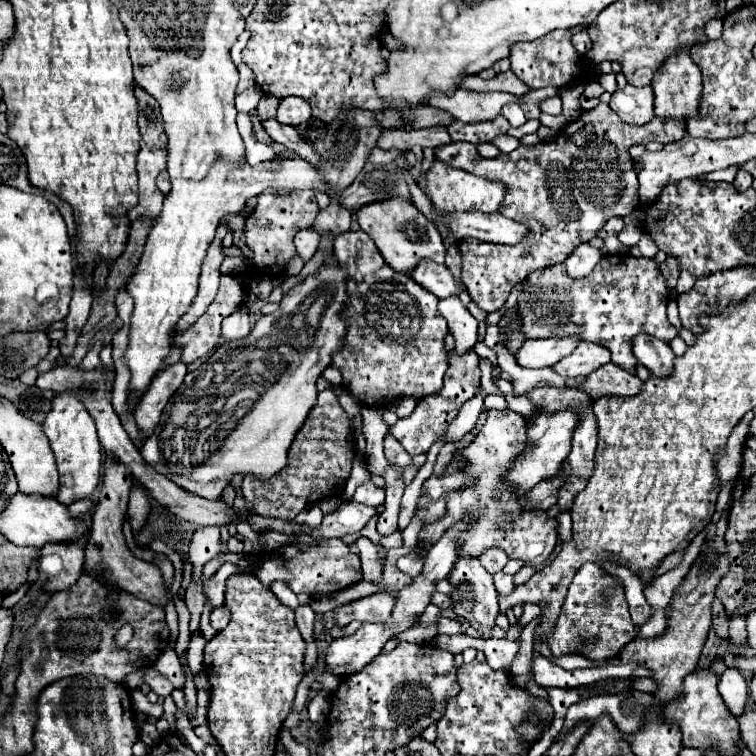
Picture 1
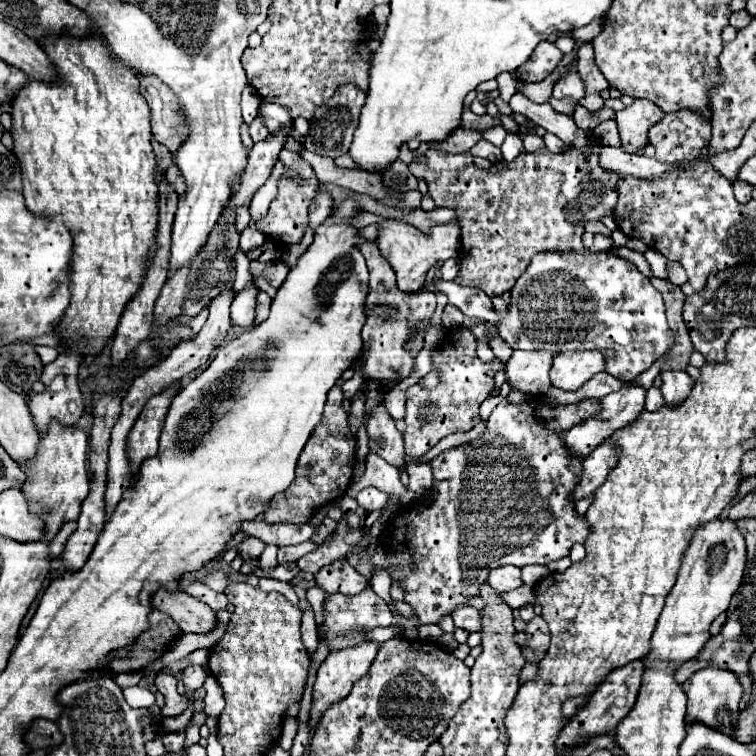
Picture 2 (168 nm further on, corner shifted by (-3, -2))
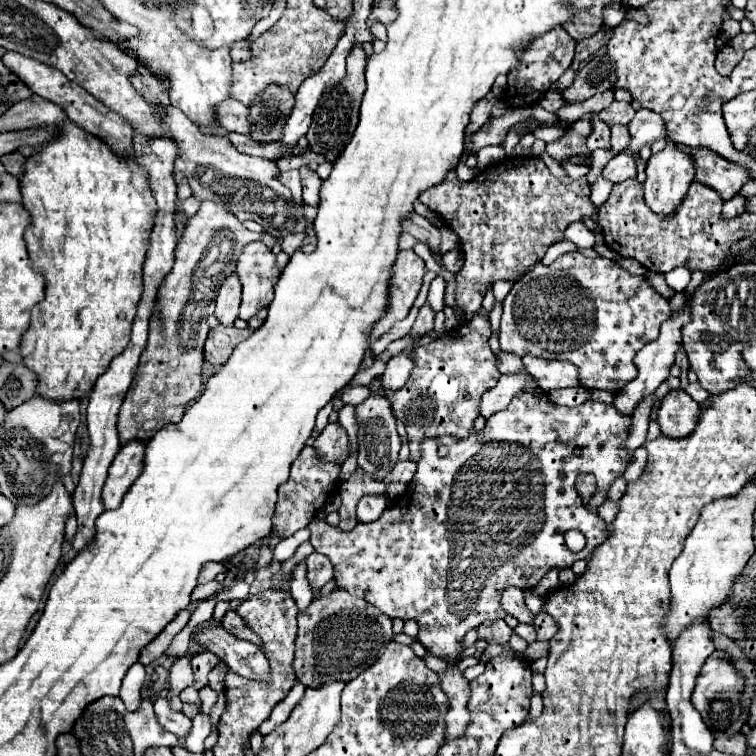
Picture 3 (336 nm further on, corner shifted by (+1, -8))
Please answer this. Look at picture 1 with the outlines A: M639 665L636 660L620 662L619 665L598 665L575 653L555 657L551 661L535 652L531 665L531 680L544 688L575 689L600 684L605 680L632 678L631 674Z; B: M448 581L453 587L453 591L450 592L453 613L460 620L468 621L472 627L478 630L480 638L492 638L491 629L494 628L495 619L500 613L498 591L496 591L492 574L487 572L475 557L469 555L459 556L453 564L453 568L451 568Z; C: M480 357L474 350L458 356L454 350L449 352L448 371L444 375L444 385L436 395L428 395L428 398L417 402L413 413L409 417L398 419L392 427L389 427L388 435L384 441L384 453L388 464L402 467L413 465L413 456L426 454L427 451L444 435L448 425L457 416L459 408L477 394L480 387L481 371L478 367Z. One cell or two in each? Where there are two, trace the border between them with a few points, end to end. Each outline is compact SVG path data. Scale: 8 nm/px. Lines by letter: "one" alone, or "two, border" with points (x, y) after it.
A: two, border (551, 661), (568, 670), (599, 665)
B: one
C: two, border (388, 434), (400, 444), (412, 456)

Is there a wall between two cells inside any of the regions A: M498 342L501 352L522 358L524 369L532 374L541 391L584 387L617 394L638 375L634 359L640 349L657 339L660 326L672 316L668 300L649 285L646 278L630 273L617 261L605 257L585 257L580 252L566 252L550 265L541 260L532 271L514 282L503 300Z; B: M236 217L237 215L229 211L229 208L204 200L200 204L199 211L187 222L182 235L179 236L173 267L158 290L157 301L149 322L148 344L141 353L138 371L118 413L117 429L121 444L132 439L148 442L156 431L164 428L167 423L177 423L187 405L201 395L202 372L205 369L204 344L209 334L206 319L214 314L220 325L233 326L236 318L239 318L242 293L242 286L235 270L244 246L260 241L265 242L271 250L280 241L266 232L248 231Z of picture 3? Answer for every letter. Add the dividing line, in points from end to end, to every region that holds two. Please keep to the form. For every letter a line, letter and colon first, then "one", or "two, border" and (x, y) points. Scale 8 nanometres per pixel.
A: two, border (522, 358), (526, 354), (532, 354), (546, 359), (568, 360), (578, 371), (580, 385)
B: two, border (234, 272), (218, 289), (215, 296), (214, 313)

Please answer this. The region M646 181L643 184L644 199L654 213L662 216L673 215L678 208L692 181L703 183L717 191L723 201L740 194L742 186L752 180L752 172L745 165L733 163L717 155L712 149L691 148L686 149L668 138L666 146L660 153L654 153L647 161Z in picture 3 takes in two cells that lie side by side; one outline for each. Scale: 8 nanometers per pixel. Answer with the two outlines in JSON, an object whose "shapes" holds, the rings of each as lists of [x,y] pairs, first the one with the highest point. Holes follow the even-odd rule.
{"shapes":[[[[668,138],[664,149],[660,153],[651,155],[647,163],[645,170],[646,181],[643,184],[645,202],[658,215],[673,215],[674,210],[678,208],[680,202],[684,199],[684,195],[687,195],[690,184],[695,181],[696,167],[692,154],[688,149]]],[[[691,148],[689,151],[696,167],[694,180],[712,187],[723,201],[739,195],[742,186],[752,180],[752,172],[745,165],[728,161],[712,149]]]]}

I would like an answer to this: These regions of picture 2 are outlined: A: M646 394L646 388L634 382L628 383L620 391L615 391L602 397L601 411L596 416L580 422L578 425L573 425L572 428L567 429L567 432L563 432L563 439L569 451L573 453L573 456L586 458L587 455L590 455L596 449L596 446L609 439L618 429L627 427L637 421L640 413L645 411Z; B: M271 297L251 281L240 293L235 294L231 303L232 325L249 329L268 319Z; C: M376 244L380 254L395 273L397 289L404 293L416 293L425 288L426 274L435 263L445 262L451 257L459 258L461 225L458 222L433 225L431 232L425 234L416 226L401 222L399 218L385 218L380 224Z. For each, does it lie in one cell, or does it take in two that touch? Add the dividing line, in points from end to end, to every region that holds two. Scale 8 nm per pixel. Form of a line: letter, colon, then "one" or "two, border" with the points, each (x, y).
A: one
B: two, border (260, 289), (256, 295), (253, 325)
C: one

